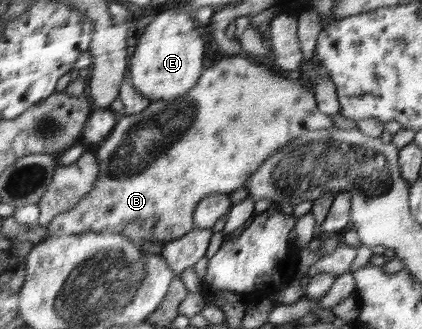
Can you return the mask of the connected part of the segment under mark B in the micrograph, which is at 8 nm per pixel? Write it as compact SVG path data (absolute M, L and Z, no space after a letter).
M238 54L234 56L223 55L222 59L204 69L202 75L198 77L198 83L184 97L172 101L154 101L148 104L148 107L136 115L119 116L116 125L110 135L100 144L99 147L93 149L98 161L98 180L94 182L94 188L85 196L82 196L82 201L78 202L74 208L54 217L48 225L49 237L62 237L62 235L74 235L74 233L100 233L102 229L106 229L106 233L120 233L124 235L132 243L154 243L160 241L166 244L174 241L179 237L185 236L186 233L194 229L194 211L196 205L212 193L227 193L230 194L236 189L240 189L256 171L258 167L264 164L266 159L276 153L278 149L286 147L294 137L300 137L306 129L332 129L334 120L331 116L322 113L317 107L317 101L312 90L304 85L299 78L293 74L279 73L266 68L264 65L256 64L247 56Z

